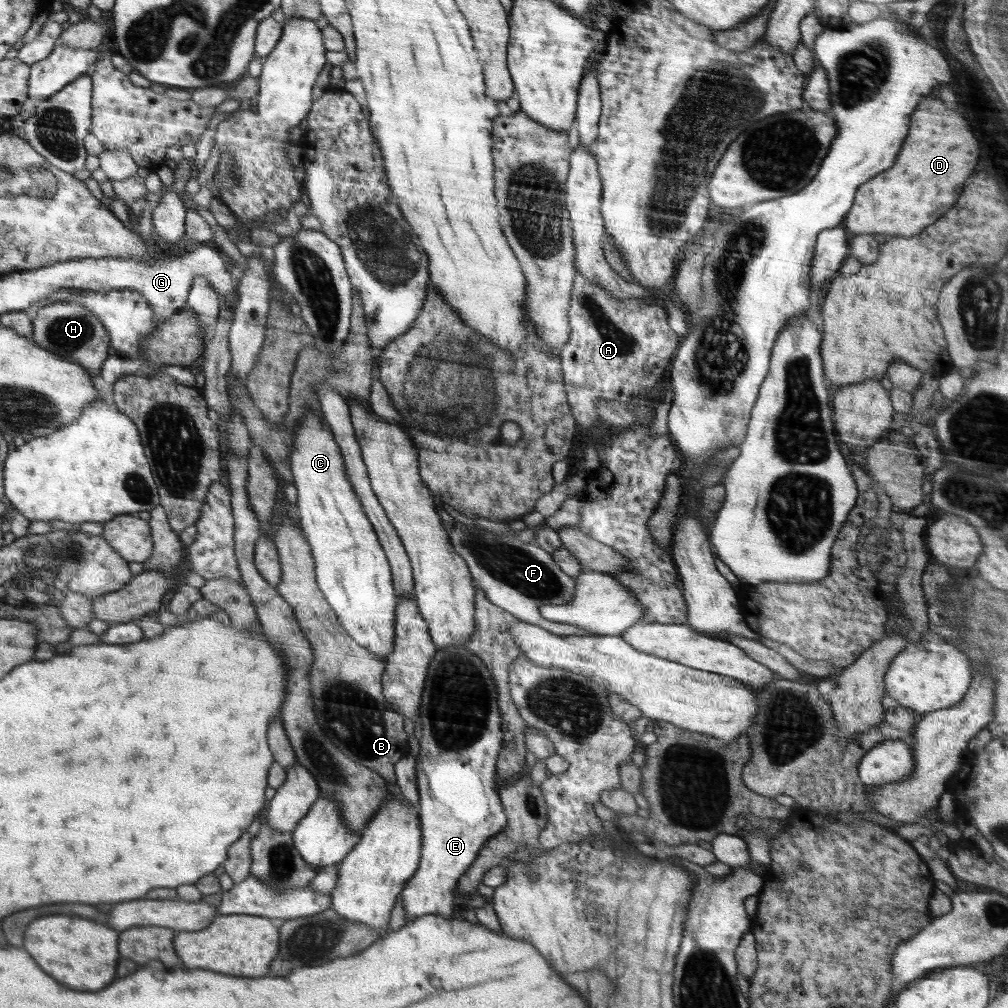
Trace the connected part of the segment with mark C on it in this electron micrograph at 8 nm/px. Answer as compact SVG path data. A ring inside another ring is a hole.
M308 413L299 420L297 428L289 465L298 491L296 511L301 530L312 547L317 585L346 633L359 646L386 662L388 653L394 652L398 601L391 566L353 491L329 424Z

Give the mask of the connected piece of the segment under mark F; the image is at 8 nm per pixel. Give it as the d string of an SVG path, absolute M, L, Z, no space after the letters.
M455 521L454 525L446 526L446 530L455 551L466 561L469 571L473 576L473 582L477 584L478 588L483 590L487 599L492 602L492 604L507 610L510 614L514 615L518 621L541 626L542 629L548 630L552 634L560 636L589 634L582 629L578 629L578 626L566 622L548 621L540 614L541 606L546 606L551 603L556 606L560 606L561 604L566 605L573 600L575 582L573 577L562 572L562 569L554 562L552 555L544 551L535 542L523 542L516 537L494 533L479 526L465 527L457 521Z

